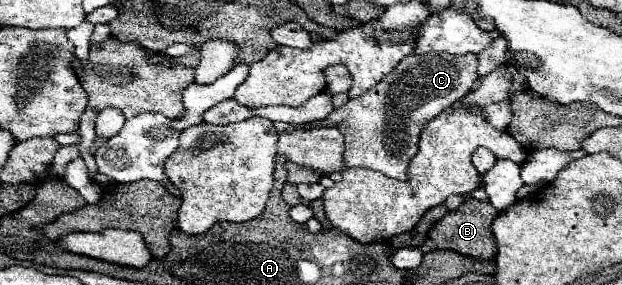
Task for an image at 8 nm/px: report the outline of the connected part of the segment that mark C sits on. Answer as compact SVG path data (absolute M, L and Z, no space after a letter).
M409 55L373 89L335 109L313 127L337 127L345 137L345 167L379 171L393 179L407 179L409 161L417 153L419 133L437 113L465 97L477 81L477 55Z

